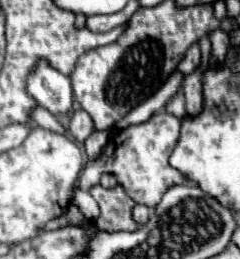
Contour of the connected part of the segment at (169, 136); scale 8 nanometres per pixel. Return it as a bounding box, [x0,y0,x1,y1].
[79,111,187,207]

